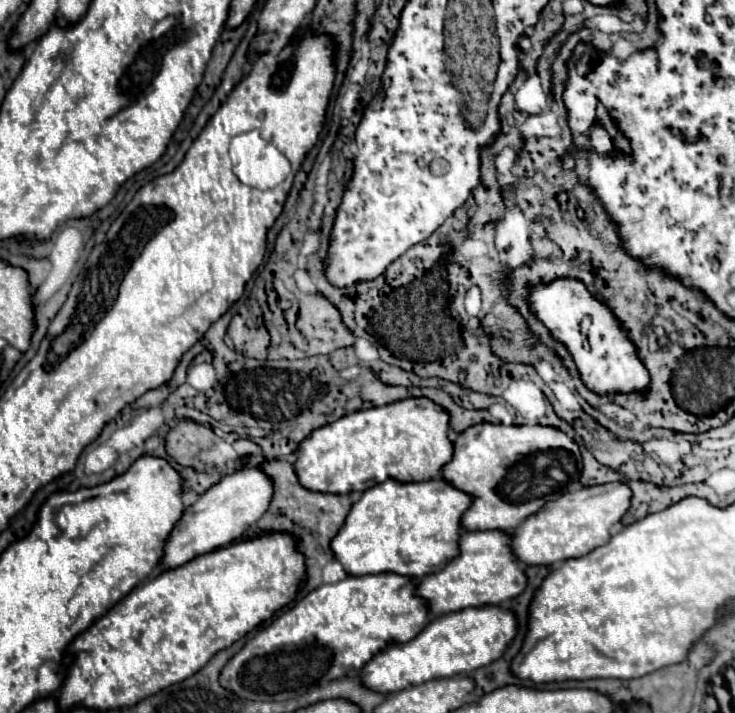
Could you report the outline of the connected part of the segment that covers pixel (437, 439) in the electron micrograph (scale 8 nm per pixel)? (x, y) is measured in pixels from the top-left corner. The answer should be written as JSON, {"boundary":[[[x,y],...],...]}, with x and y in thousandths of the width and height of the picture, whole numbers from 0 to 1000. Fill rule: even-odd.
{"boundary":[[[554,558],[546,564],[535,564],[518,572],[488,575],[461,589],[426,603],[407,626],[401,642],[401,665],[412,684],[423,690],[442,693],[475,693],[475,690],[497,690],[513,676],[524,676],[535,670],[540,676],[576,676],[597,668],[600,654],[611,648],[616,640],[616,620],[608,612],[611,606],[611,581],[600,575],[600,569],[589,569],[581,558]]]}

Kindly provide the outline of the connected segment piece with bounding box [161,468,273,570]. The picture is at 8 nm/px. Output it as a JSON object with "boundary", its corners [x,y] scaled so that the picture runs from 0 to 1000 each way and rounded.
{"boundary":[[[333,656],[317,665],[309,665],[301,676],[287,682],[279,693],[268,698],[265,707],[249,715],[249,724],[235,738],[230,755],[222,763],[219,797],[233,799],[249,794],[252,788],[303,769],[331,752],[333,743],[344,741],[350,729],[361,721],[366,698],[371,696],[371,679],[352,656]]]}

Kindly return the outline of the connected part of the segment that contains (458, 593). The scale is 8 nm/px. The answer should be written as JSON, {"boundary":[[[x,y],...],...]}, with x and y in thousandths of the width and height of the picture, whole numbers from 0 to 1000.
{"boundary":[[[679,743],[630,746],[624,752],[624,777],[600,802],[573,811],[565,833],[581,844],[581,856],[592,864],[630,856],[633,850],[679,850],[701,839],[714,827],[717,811],[706,799],[698,777],[693,777],[693,766],[687,766],[687,760],[693,760],[693,752]]]}

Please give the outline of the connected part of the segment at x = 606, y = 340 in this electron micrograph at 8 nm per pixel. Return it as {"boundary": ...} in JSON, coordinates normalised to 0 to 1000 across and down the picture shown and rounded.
{"boundary":[[[755,390],[747,398],[725,398],[720,404],[720,435],[747,463],[750,474],[763,480],[780,499],[793,539],[810,553],[880,553],[886,527],[869,502],[867,485],[853,470],[850,457],[834,435],[812,421],[793,396]]]}

